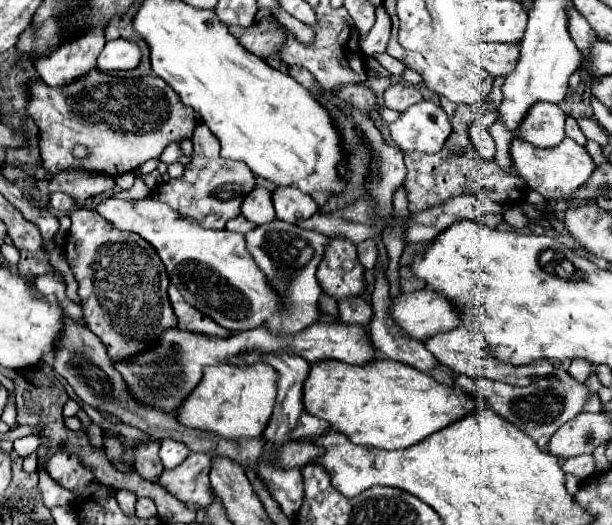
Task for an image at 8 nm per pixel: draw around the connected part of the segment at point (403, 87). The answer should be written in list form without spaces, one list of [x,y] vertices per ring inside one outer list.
[[[394,84],[384,92],[384,104],[386,108],[404,112],[408,106],[414,106],[424,100],[422,88],[412,84]]]

